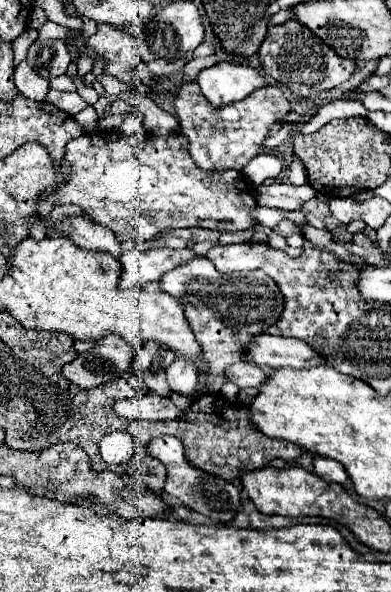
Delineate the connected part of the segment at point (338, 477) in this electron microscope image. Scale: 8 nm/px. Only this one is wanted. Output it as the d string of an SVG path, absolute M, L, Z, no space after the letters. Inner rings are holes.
M314 456L314 472L324 478L326 482L338 482L344 484L348 480L348 474L344 470L344 466L332 458L322 458L322 456Z

